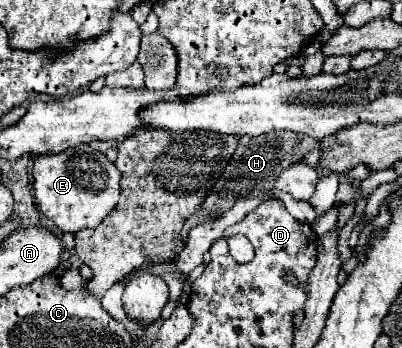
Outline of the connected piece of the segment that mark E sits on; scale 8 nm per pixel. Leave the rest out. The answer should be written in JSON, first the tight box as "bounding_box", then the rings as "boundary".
{"bounding_box":[34,145,120,233],"boundary":[[[76,145],[68,151],[56,155],[38,155],[34,161],[34,191],[40,211],[54,221],[62,233],[78,233],[86,227],[98,227],[102,219],[116,207],[120,199],[120,171],[114,163],[106,159],[104,153],[92,149],[90,145]]]}

